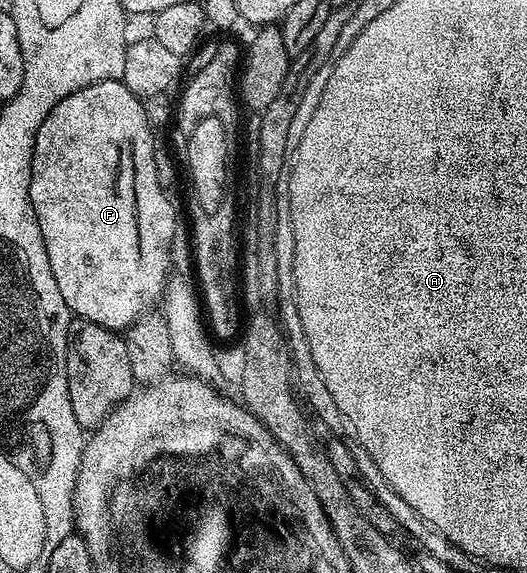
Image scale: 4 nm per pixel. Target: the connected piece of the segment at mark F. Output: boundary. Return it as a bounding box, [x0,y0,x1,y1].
[29,79,163,333]

